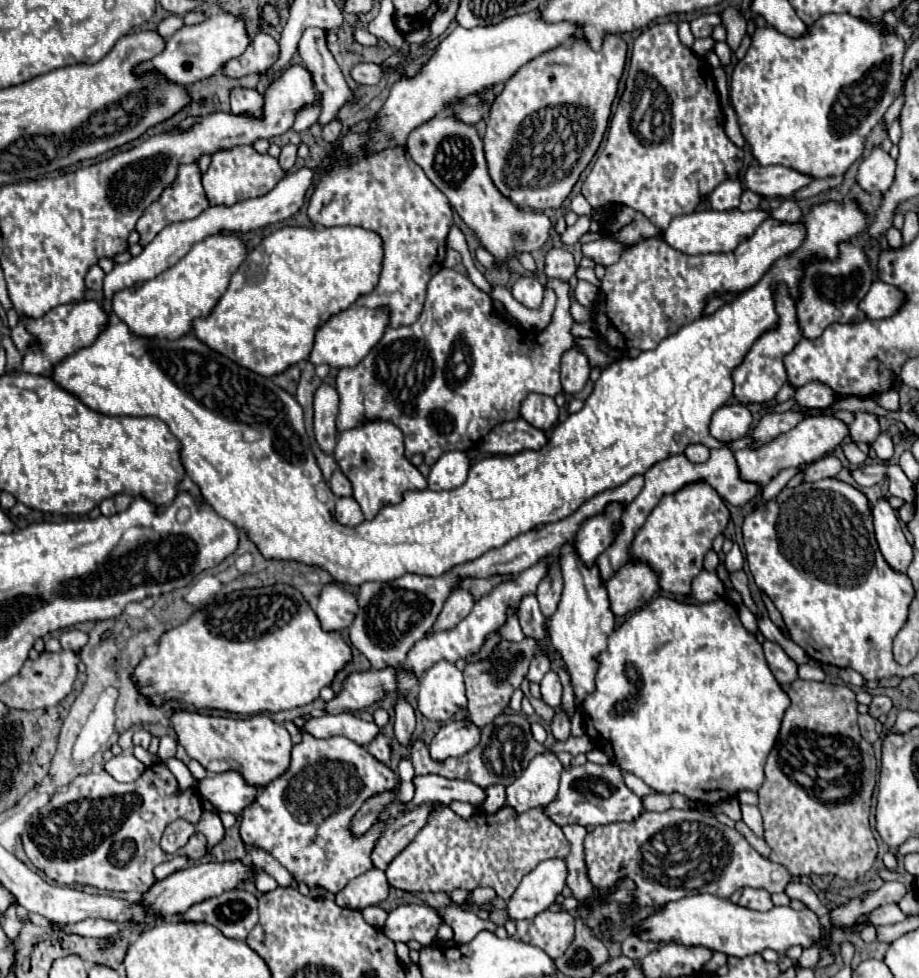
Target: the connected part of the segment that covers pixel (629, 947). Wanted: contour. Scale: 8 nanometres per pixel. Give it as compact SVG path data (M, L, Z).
M631 933L631 935L627 935L627 937L623 939L621 951L623 951L625 957L629 957L629 959L633 959L633 961L639 961L639 959L643 959L647 953L651 953L651 951L663 947L663 945L665 945L663 941L659 941L659 943L655 943L655 941L643 941L637 933Z

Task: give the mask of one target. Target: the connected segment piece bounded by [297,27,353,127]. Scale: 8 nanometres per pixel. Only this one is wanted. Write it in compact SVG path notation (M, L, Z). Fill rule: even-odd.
M307 27L297 45L297 51L299 51L303 63L307 65L307 69L311 69L315 89L321 95L323 111L319 117L319 125L325 127L329 121L333 121L337 117L339 109L347 101L353 99L353 93L347 87L345 77L343 77L339 65L335 63L331 51L327 49L323 29Z

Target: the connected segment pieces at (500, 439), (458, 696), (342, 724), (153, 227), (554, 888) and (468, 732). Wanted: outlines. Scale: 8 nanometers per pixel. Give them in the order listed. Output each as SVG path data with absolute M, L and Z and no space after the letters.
M525 419L507 421L497 425L483 441L481 451L493 453L493 455L507 455L507 453L519 453L523 449L541 449L547 445L547 435L541 429L535 429Z
M449 661L435 663L419 681L419 711L431 721L449 721L467 707L463 673Z
M339 713L339 715L323 715L319 719L309 719L301 727L301 731L309 731L317 739L343 735L355 741L357 745L367 747L379 735L381 729L375 723L367 723L353 713Z
M193 163L193 165L181 165L179 167L179 175L177 175L177 183L171 185L171 187L167 187L163 191L163 195L159 197L159 201L155 201L155 205L151 205L147 209L147 213L139 219L139 225L137 225L137 231L141 235L139 243L145 247L169 223L193 219L193 217L197 217L207 207L209 207L209 201L207 201L207 195L203 193L203 187L201 187L201 173L199 173L197 163Z
M543 861L523 877L517 891L507 903L507 915L513 921L533 919L537 913L549 909L561 893L567 877L565 861Z
M455 719L445 723L431 743L431 757L437 761L445 761L447 757L459 757L471 751L479 743L481 731L475 723Z

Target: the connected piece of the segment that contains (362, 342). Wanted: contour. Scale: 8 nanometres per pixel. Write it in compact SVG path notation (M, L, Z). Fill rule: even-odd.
M349 307L333 317L329 317L315 333L313 351L309 353L309 361L313 365L329 365L335 369L343 367L355 367L377 343L379 337L383 337L389 323L387 309L367 309L367 307Z

